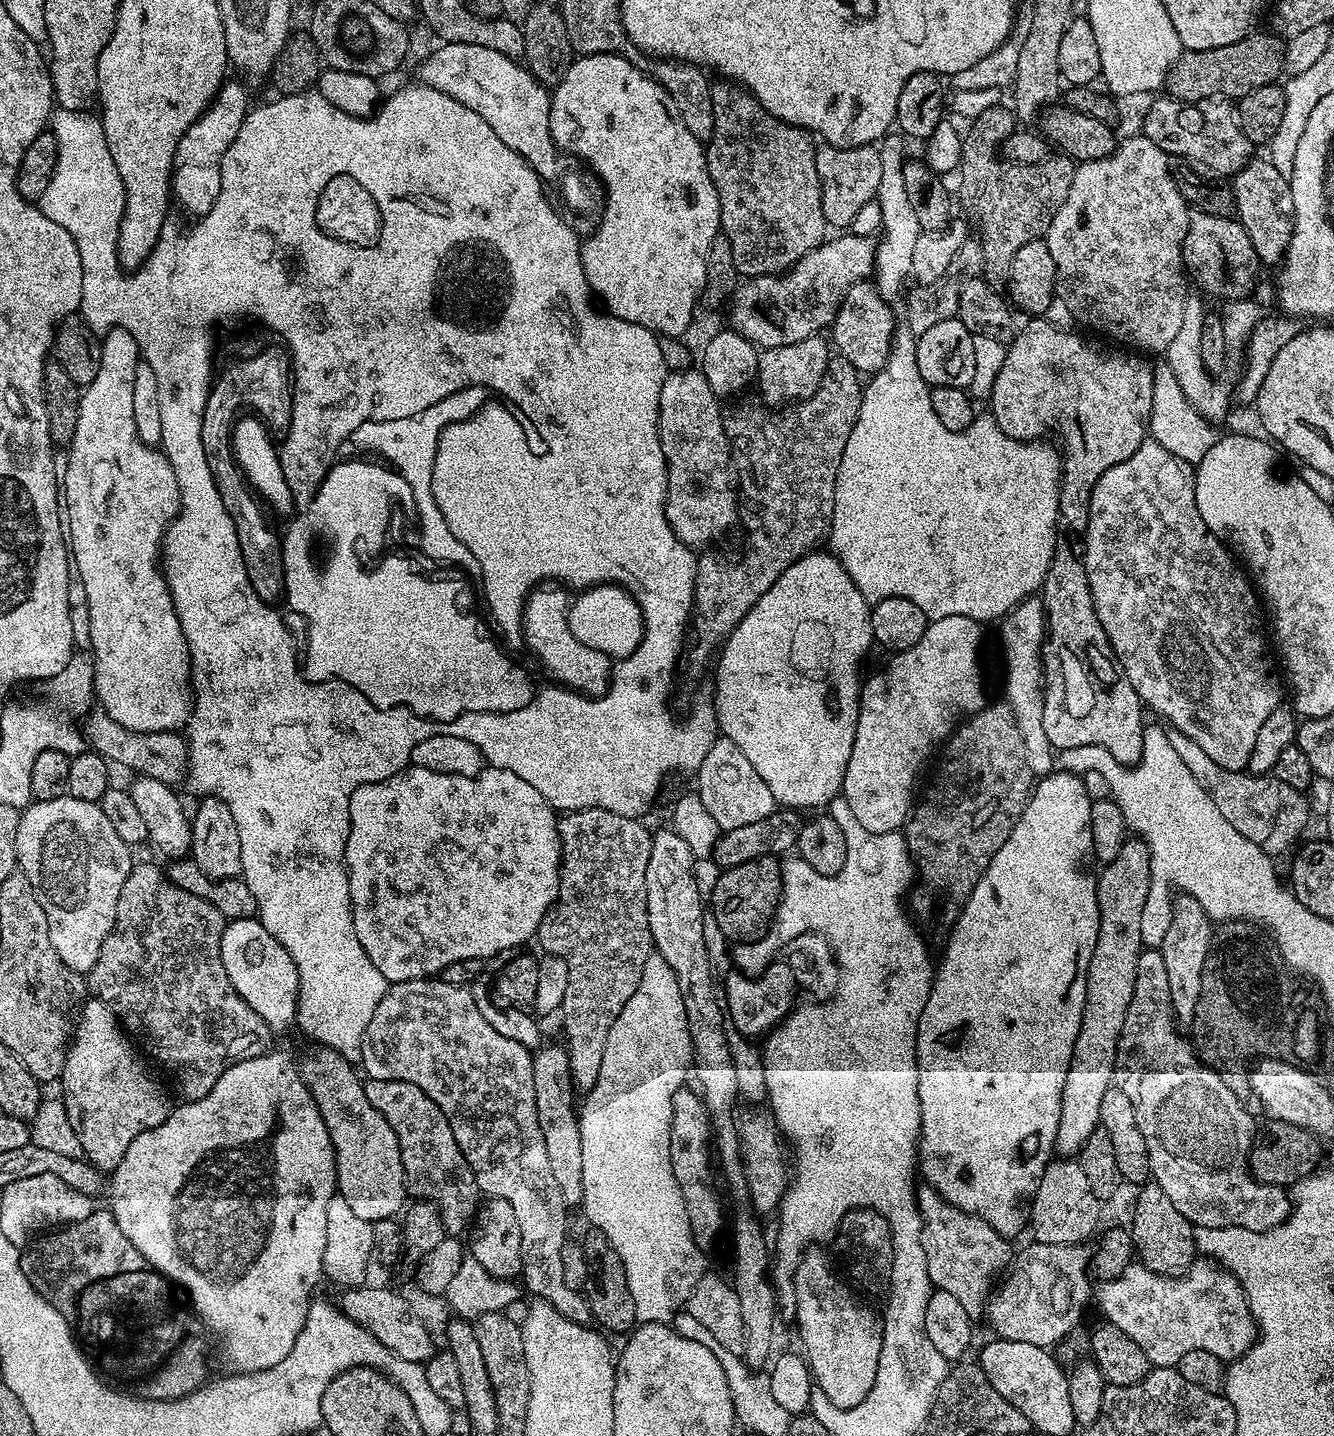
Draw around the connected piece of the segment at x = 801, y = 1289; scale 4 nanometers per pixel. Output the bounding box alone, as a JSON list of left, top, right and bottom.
[794,1250,884,1407]

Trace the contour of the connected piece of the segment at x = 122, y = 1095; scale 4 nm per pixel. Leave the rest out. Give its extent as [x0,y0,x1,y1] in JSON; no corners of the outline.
[62,998,170,1174]

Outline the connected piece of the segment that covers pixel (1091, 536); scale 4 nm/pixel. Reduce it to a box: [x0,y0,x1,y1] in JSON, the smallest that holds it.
[1083,438,1281,772]

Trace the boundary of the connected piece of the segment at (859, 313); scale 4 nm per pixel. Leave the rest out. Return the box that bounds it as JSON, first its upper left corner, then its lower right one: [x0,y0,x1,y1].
[830,282,898,374]

